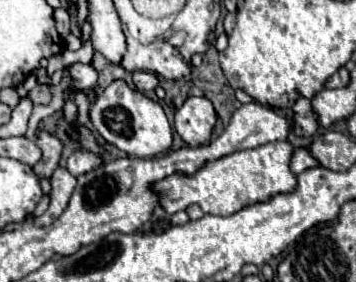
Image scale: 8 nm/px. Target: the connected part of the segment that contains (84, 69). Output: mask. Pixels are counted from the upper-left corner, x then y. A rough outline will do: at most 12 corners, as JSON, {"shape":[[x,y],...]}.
{"shape":[[91,65],[69,67],[75,89],[97,87],[97,71]]}

